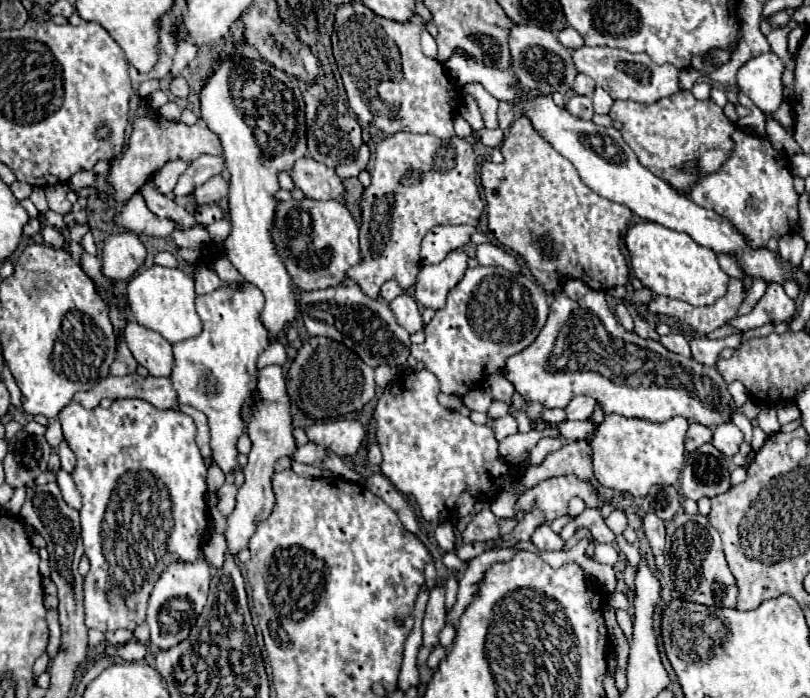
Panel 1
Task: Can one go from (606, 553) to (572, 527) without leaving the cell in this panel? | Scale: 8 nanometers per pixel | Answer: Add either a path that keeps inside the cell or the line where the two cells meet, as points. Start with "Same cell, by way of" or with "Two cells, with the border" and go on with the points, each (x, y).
Two cells, with the border (592, 539), (596, 539), (598, 542), (605, 542), (616, 546)

